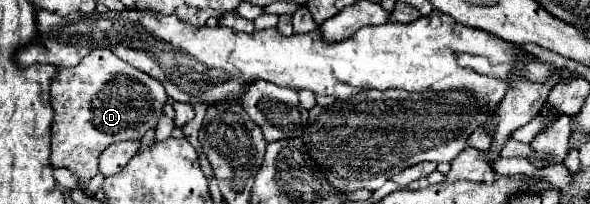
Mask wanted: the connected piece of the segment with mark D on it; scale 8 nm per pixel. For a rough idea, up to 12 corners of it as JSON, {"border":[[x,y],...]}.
{"border":[[91,50],[51,84],[51,164],[97,156],[155,130],[159,80]]}

